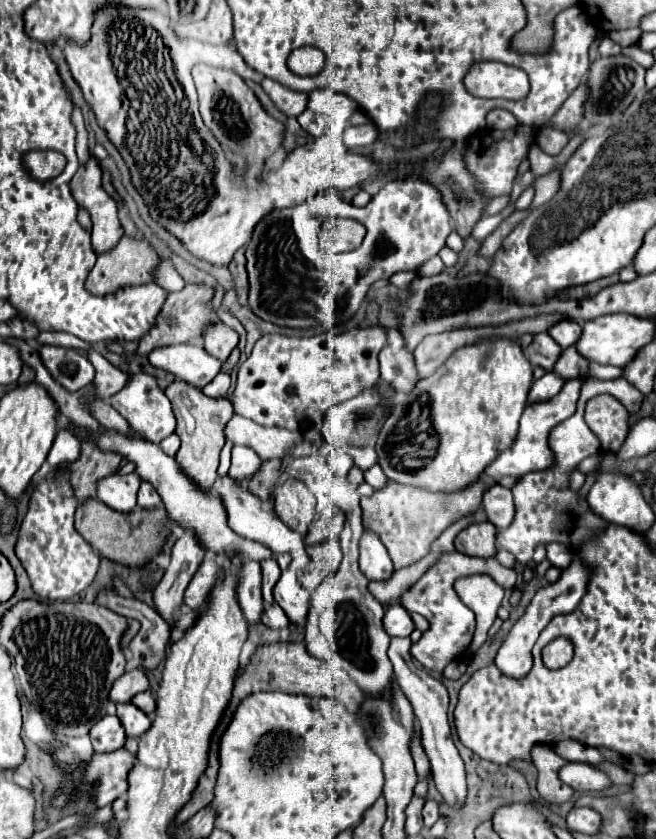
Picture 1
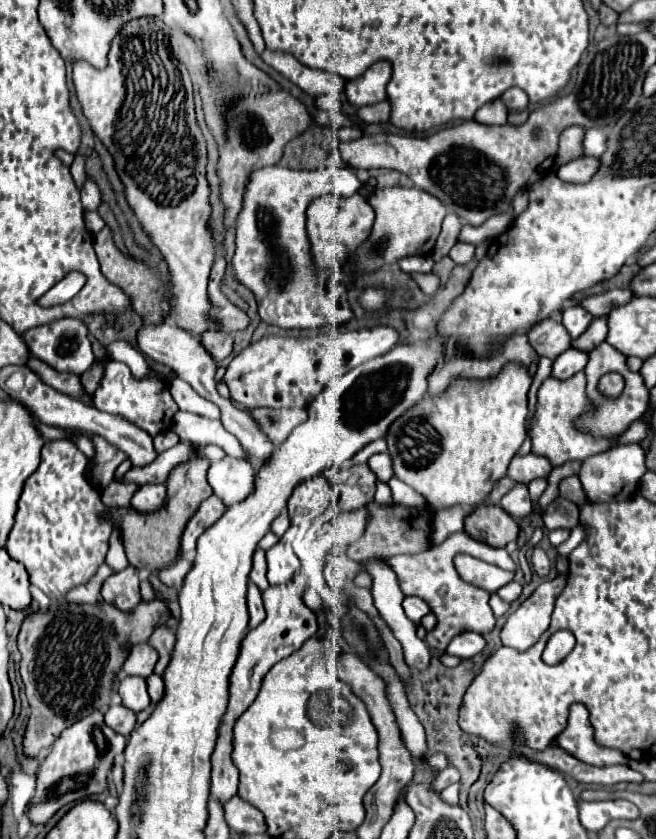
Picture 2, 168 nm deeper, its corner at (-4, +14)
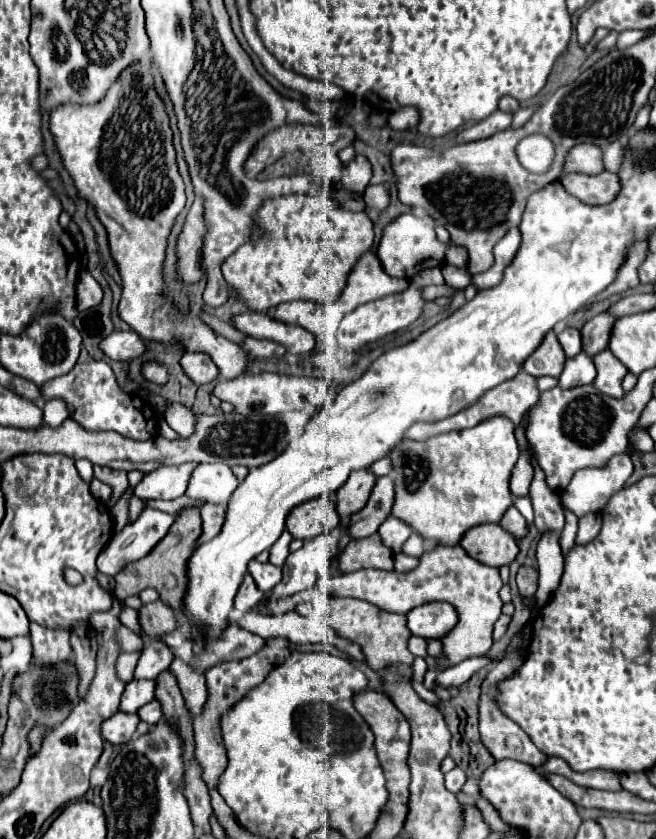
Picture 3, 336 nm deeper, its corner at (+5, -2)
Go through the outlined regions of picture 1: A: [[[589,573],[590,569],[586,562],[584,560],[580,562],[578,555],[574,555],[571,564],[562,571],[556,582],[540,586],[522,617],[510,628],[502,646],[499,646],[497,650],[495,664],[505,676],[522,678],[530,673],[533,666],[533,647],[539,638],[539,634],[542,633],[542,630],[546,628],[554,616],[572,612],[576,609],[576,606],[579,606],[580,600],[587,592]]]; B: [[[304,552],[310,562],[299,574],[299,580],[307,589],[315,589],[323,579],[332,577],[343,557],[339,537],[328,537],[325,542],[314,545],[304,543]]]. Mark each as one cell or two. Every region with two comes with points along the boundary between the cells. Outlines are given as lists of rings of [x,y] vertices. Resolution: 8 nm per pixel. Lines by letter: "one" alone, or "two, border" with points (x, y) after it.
A: one
B: one

